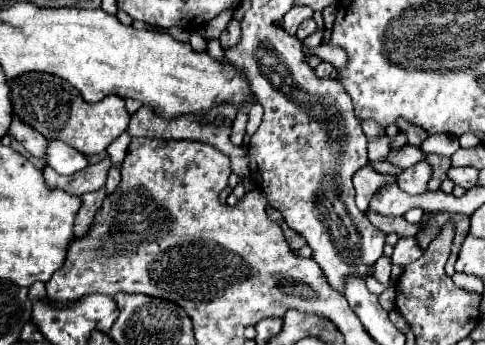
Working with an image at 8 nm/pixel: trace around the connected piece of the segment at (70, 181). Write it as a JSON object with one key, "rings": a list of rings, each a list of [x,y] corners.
{"rings":[[[110,156],[104,158],[104,160],[92,166],[86,166],[84,170],[72,174],[72,176],[62,176],[62,174],[56,174],[50,166],[44,168],[44,180],[46,180],[46,186],[48,188],[60,188],[72,196],[82,196],[86,192],[94,192],[94,190],[100,190],[106,182],[106,174],[108,174],[108,168],[112,166],[110,162]]]}

